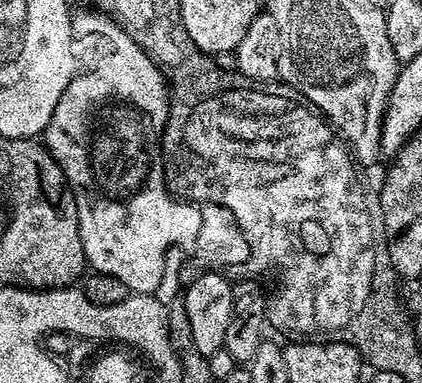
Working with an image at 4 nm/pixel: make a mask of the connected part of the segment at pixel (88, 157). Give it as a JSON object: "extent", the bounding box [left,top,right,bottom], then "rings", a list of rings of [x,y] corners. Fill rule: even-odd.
{"extent":[45,38,202,295],"rings":[[[134,38],[119,39],[111,47],[111,52],[96,65],[92,71],[76,74],[71,80],[71,84],[61,95],[61,101],[57,103],[57,109],[45,132],[45,146],[55,160],[59,163],[63,175],[67,179],[67,186],[70,187],[75,204],[77,205],[77,221],[79,222],[79,232],[81,233],[81,245],[85,249],[85,257],[88,264],[95,271],[109,273],[113,277],[118,277],[125,281],[128,292],[136,295],[150,295],[161,285],[161,273],[165,273],[165,257],[170,247],[178,247],[186,244],[186,239],[194,240],[202,227],[202,213],[198,206],[190,202],[180,201],[169,190],[167,185],[167,175],[163,171],[163,151],[159,148],[159,138],[163,135],[163,130],[169,127],[169,116],[171,113],[171,101],[169,98],[169,84],[163,77],[162,71],[157,64],[147,55],[143,48],[139,47]]]}

